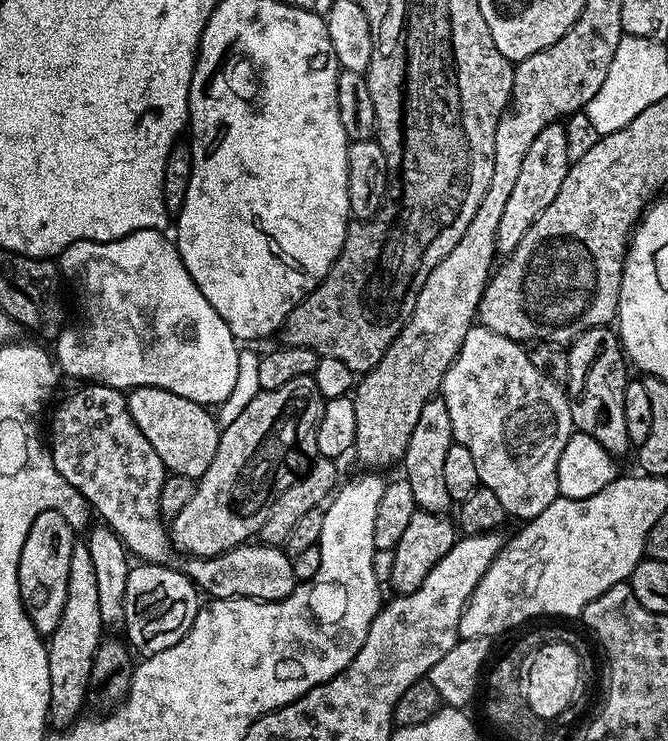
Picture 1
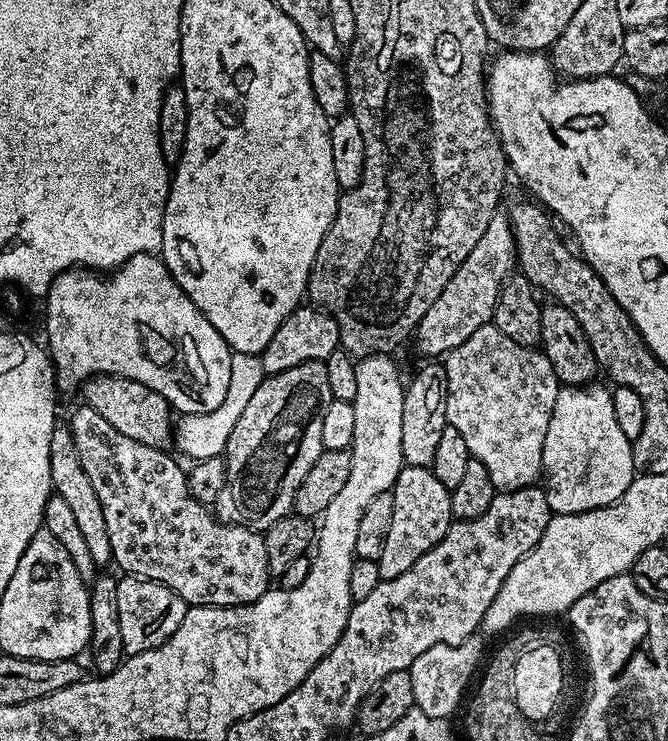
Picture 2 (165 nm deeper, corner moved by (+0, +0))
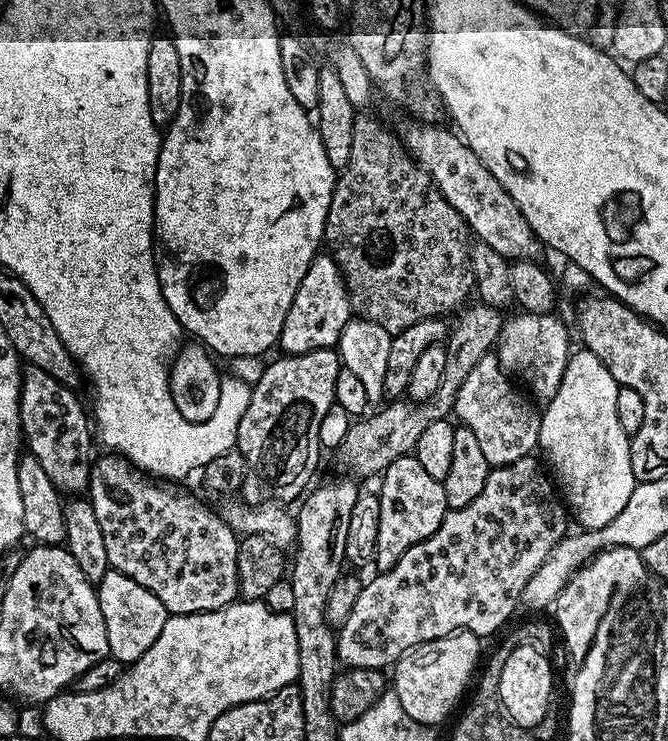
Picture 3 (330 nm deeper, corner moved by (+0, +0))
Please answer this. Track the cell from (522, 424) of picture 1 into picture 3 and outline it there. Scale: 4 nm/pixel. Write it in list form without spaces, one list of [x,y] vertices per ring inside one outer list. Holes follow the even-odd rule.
[[[489,354],[480,359],[478,364],[470,370],[470,374],[466,374],[466,380],[462,382],[456,395],[455,419],[460,419],[457,421],[463,427],[474,430],[489,466],[518,462],[523,456],[533,455],[540,443],[540,412],[511,382],[513,383],[510,376],[501,368],[497,357]]]

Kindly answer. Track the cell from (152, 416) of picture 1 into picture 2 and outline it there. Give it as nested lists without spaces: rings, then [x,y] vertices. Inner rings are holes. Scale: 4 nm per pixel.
[[[94,376],[84,381],[83,392],[83,403],[102,414],[102,418],[106,418],[106,422],[110,422],[118,434],[126,434],[126,438],[134,438],[134,442],[142,442],[151,448],[169,447],[174,436],[174,409],[166,402],[166,398],[162,398],[162,394],[149,392],[142,382],[121,376]]]

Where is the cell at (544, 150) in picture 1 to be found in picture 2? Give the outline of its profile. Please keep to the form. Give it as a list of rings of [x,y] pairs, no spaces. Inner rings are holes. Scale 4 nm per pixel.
[[[497,214],[490,218],[490,226],[478,238],[474,250],[466,254],[466,262],[454,270],[454,278],[446,282],[446,290],[434,298],[434,306],[422,314],[414,333],[416,348],[424,358],[444,358],[453,352],[474,330],[492,323],[492,315],[500,297],[502,286],[517,267],[516,239],[512,222],[507,215]]]

